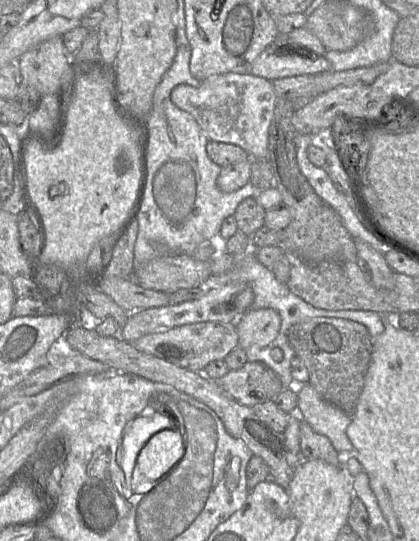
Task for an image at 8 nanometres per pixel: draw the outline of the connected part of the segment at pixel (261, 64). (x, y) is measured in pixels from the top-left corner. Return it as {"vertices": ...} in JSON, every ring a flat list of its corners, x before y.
{"vertices":[[273,43,266,48,252,63,249,73,270,81,299,75,315,75,330,70,330,63,325,56,307,59,301,56,276,56]]}

